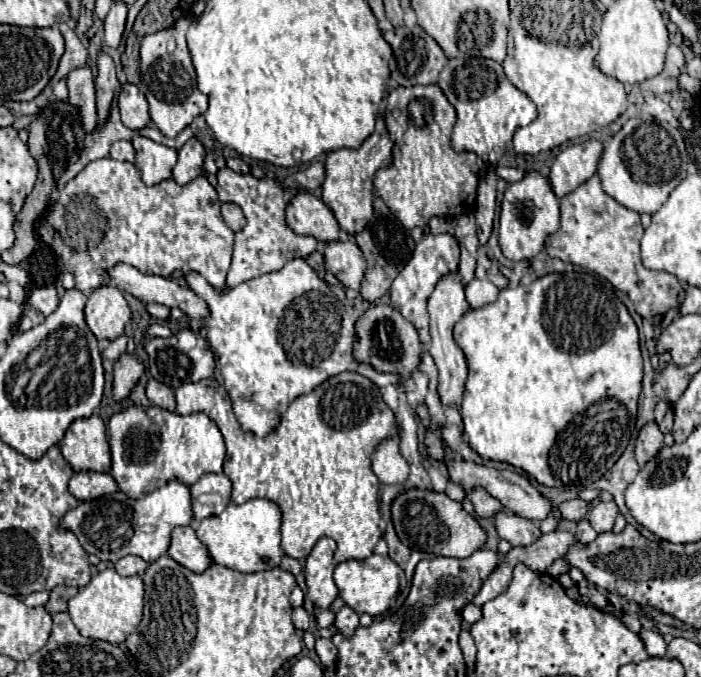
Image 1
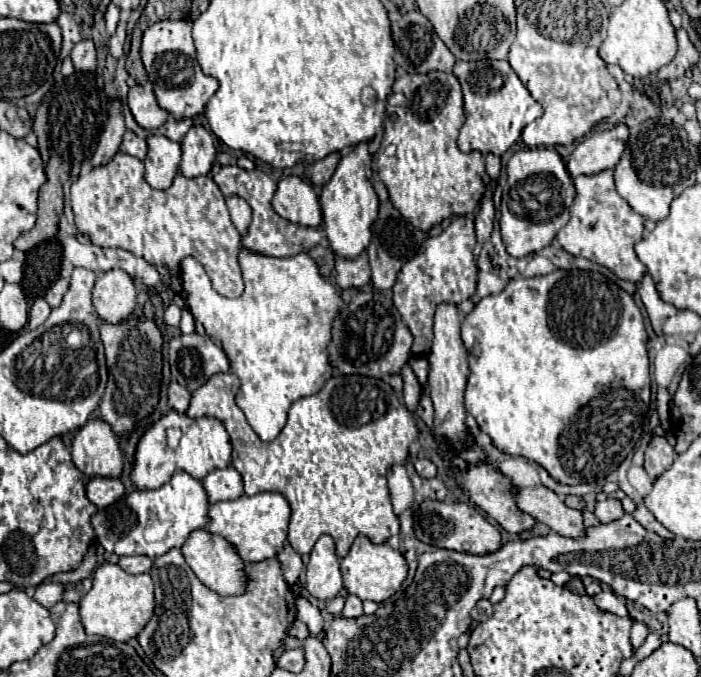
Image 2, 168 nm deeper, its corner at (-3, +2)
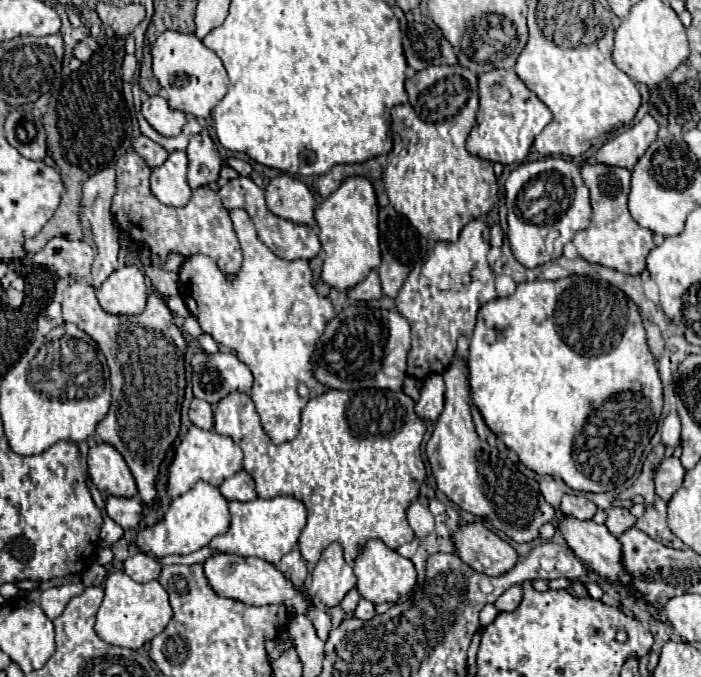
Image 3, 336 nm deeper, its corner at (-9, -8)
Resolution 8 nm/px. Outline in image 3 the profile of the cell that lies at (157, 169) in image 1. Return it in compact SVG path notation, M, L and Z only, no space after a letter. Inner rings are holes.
M170 152L168 160L152 170L152 194L166 206L184 206L190 200L190 186L186 182L188 158L186 152Z

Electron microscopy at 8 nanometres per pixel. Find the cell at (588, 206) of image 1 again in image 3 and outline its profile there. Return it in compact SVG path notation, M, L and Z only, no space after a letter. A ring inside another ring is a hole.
M582 164L582 180L590 190L592 200L592 222L586 230L574 236L574 246L586 262L614 268L628 276L638 276L646 270L646 254L654 248L652 232L642 228L632 220L628 212L628 192L630 192L630 170L604 166L604 164Z

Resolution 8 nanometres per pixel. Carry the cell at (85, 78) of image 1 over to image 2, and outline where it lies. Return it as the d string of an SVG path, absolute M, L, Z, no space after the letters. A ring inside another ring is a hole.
M90 38L80 40L72 48L70 56L72 56L76 70L94 70L96 68L96 50L94 50L94 42Z

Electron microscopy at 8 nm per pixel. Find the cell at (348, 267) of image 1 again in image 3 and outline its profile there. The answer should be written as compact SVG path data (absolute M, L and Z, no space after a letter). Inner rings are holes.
M376 270L368 272L368 276L360 284L348 288L346 294L352 300L376 300L376 298L380 298L382 296L382 288L380 288L380 278L378 278Z

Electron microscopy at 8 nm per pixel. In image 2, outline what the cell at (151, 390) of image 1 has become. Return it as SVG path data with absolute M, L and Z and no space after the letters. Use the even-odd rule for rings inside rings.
M172 382L170 386L168 386L168 404L170 404L170 408L172 410L176 410L176 412L186 412L188 410L188 406L190 406L190 392L184 388L184 386L180 386L178 382Z

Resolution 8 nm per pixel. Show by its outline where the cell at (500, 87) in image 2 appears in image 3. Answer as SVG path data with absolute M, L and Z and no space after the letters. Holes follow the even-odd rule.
M492 70L478 76L480 108L476 116L476 128L472 128L466 150L472 156L500 162L500 164L520 164L542 128L552 120L552 112L538 100L534 92L518 78L514 70Z

